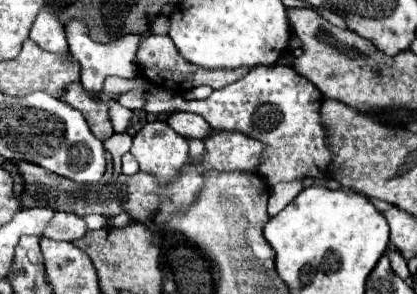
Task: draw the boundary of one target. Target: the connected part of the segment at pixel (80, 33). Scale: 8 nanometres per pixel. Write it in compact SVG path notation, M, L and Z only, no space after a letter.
M69 19L65 23L65 31L67 31L67 43L69 43L69 51L73 51L75 59L81 63L81 85L87 89L87 93L101 93L103 89L103 81L107 75L121 75L125 79L133 79L137 77L137 47L139 47L139 39L141 35L127 35L119 41L101 45L91 41L87 27L81 19Z

